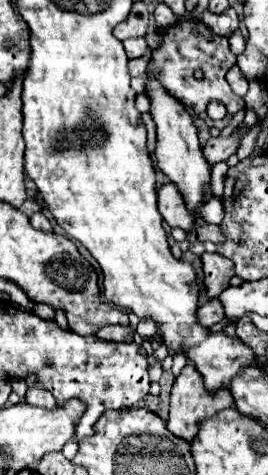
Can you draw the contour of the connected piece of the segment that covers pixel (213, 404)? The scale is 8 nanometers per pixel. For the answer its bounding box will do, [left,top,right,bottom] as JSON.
[166,362,234,442]

